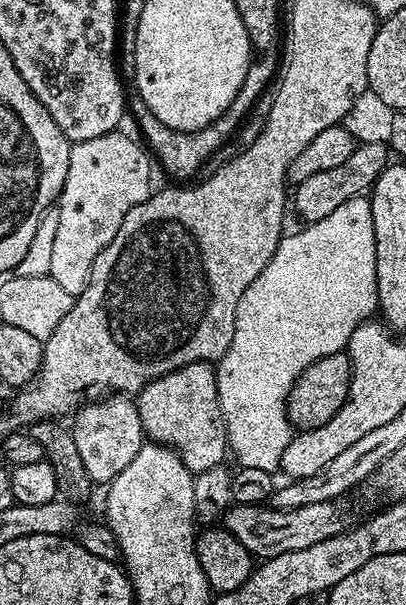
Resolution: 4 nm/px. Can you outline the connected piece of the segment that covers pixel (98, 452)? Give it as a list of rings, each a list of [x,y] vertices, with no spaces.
[[[115,392],[97,399],[93,404],[81,406],[72,421],[72,433],[80,460],[94,484],[109,484],[113,478],[120,476],[120,472],[132,464],[136,452],[140,452],[144,444],[138,403],[128,394]]]

